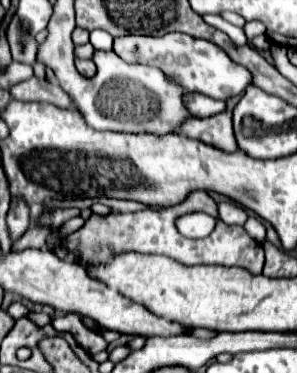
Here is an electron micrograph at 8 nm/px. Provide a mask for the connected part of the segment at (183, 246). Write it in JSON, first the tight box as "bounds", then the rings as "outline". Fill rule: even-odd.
{"bounds":[68,192,264,274],"outline":[[[194,192],[188,196],[186,202],[178,206],[168,208],[147,207],[142,212],[134,214],[108,214],[108,216],[98,216],[92,214],[86,224],[68,236],[70,252],[80,256],[82,260],[88,260],[90,264],[98,264],[102,260],[108,260],[116,254],[134,250],[142,254],[162,254],[168,258],[174,258],[182,264],[220,264],[220,266],[242,266],[252,274],[262,274],[264,266],[264,252],[262,246],[252,240],[242,226],[228,226],[218,218],[218,206],[216,202],[206,194],[206,192]],[[193,212],[206,212],[216,218],[216,228],[208,238],[202,240],[190,240],[184,238],[176,226],[174,220],[178,216],[183,216]]]}

